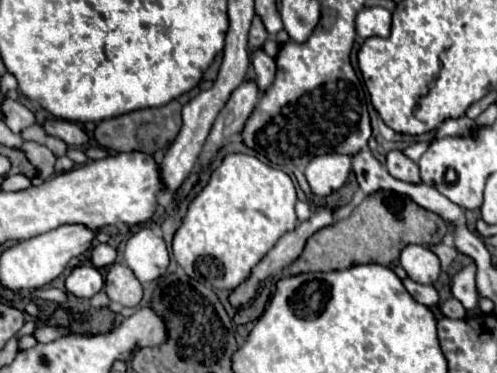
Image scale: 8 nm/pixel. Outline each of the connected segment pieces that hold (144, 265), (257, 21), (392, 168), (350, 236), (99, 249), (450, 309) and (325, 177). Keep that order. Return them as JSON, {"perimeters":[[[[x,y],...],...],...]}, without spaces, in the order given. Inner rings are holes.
{"perimeters":[[[[141,229],[127,239],[125,245],[125,265],[135,273],[141,283],[153,281],[165,275],[169,265],[169,253],[165,241],[157,237],[151,229]],[[131,255],[139,255],[131,261]]],[[[255,15],[255,17],[253,17],[253,23],[251,23],[251,31],[249,31],[249,47],[251,47],[251,51],[259,49],[259,47],[265,43],[267,37],[269,37],[269,33],[267,33],[261,17]]],[[[399,150],[390,151],[387,154],[385,167],[395,179],[401,179],[407,183],[421,183],[417,163],[411,161],[409,157],[405,157]]],[[[377,191],[375,195],[365,197],[365,201],[357,205],[347,219],[341,219],[335,225],[325,227],[315,235],[311,235],[305,243],[303,253],[289,267],[283,269],[283,275],[299,275],[309,271],[335,271],[335,269],[347,269],[355,263],[389,265],[399,257],[405,245],[417,243],[431,247],[441,243],[447,231],[449,227],[439,215],[433,215],[431,211],[417,207],[417,203],[413,203],[409,197],[389,191]]],[[[99,243],[91,251],[91,263],[95,267],[109,267],[109,265],[113,265],[115,263],[115,257],[117,257],[115,249],[111,245],[107,245],[107,243]]],[[[449,297],[445,303],[443,303],[443,307],[441,307],[441,313],[445,315],[445,317],[449,317],[449,319],[465,319],[465,307],[455,299],[455,297]]],[[[321,155],[311,159],[305,167],[305,177],[311,187],[311,193],[317,197],[327,197],[329,193],[343,187],[351,171],[351,157],[347,155]]]]}

